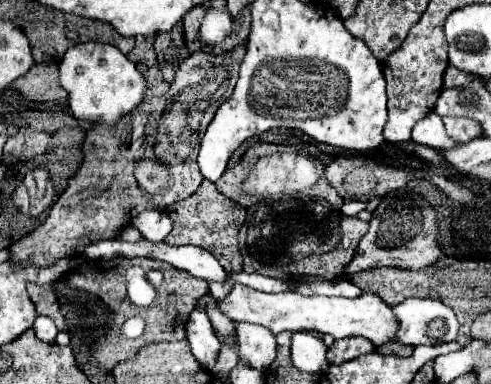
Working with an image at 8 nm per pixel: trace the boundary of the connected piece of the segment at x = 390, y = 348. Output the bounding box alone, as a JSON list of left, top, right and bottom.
[376,342,412,356]

